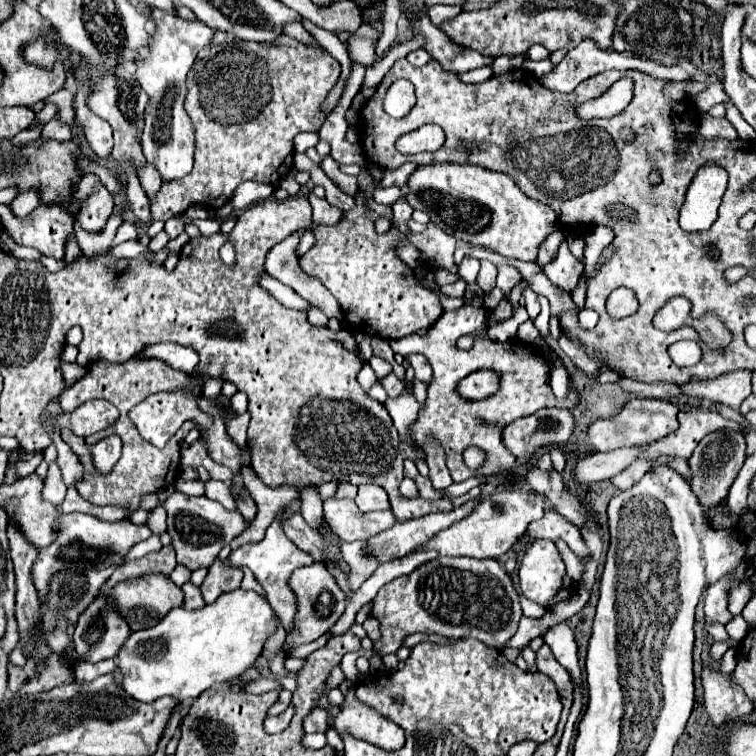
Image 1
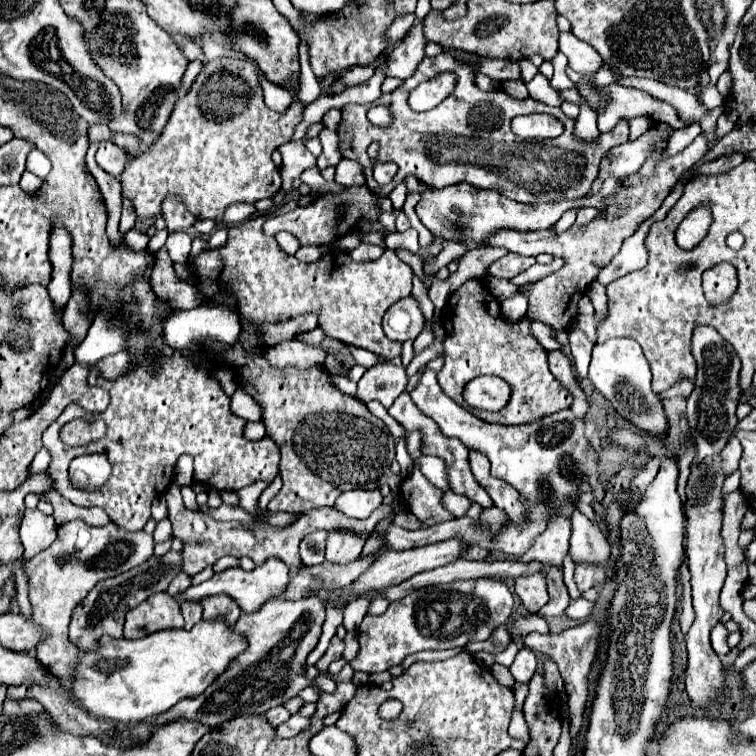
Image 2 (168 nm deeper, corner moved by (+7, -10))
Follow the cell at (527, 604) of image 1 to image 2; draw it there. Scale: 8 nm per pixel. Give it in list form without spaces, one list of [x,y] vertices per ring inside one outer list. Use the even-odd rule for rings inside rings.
[[[587,620],[561,634],[541,636],[541,634],[533,632],[523,638],[525,648],[529,648],[533,652],[541,652],[559,664],[559,670],[561,670],[561,676],[565,682],[565,692],[567,692],[567,706],[569,706],[569,720],[571,720],[569,736],[571,736],[573,746],[577,746],[577,734],[583,726],[583,714],[585,714],[585,704],[587,704],[587,696],[589,696],[589,678],[587,676],[589,676],[589,668],[591,668],[595,652],[597,652],[599,636],[601,636],[601,624],[595,620]]]

